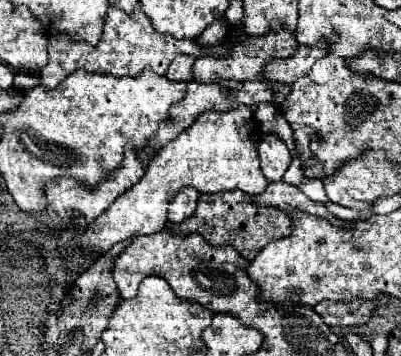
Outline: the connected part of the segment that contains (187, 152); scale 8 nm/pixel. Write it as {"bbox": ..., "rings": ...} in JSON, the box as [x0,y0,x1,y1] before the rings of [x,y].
{"bbox":[79,107,267,253],"rings":[[[235,107],[233,111],[205,111],[199,115],[189,129],[169,141],[147,167],[143,179],[133,185],[125,195],[119,195],[115,203],[89,227],[79,241],[83,251],[107,253],[115,243],[129,239],[131,235],[151,235],[163,229],[167,221],[167,207],[183,187],[193,187],[201,193],[233,191],[241,189],[249,195],[261,195],[267,187],[267,179],[259,169],[259,147],[261,135],[253,121],[249,107]]]}

